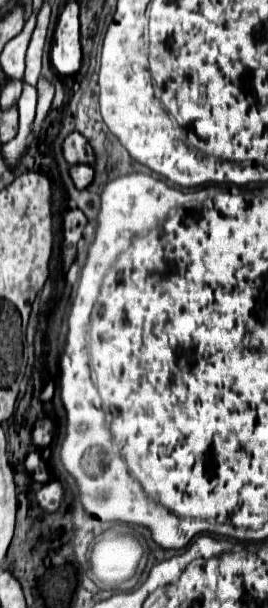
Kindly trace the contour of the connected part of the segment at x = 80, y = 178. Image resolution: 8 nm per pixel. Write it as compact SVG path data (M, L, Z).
M75 164L69 168L69 174L77 188L87 188L89 180L93 180L93 168L89 168L89 164Z

